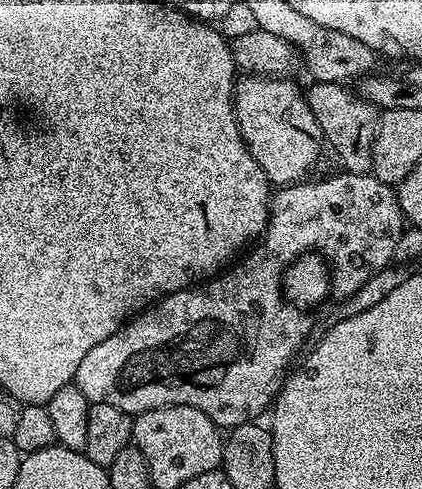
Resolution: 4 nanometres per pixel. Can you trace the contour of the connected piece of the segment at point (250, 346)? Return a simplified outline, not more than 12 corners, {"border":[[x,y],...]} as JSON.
{"border":[[373,174],[279,187],[260,243],[84,354],[91,404],[273,405],[334,280],[394,260]]}

